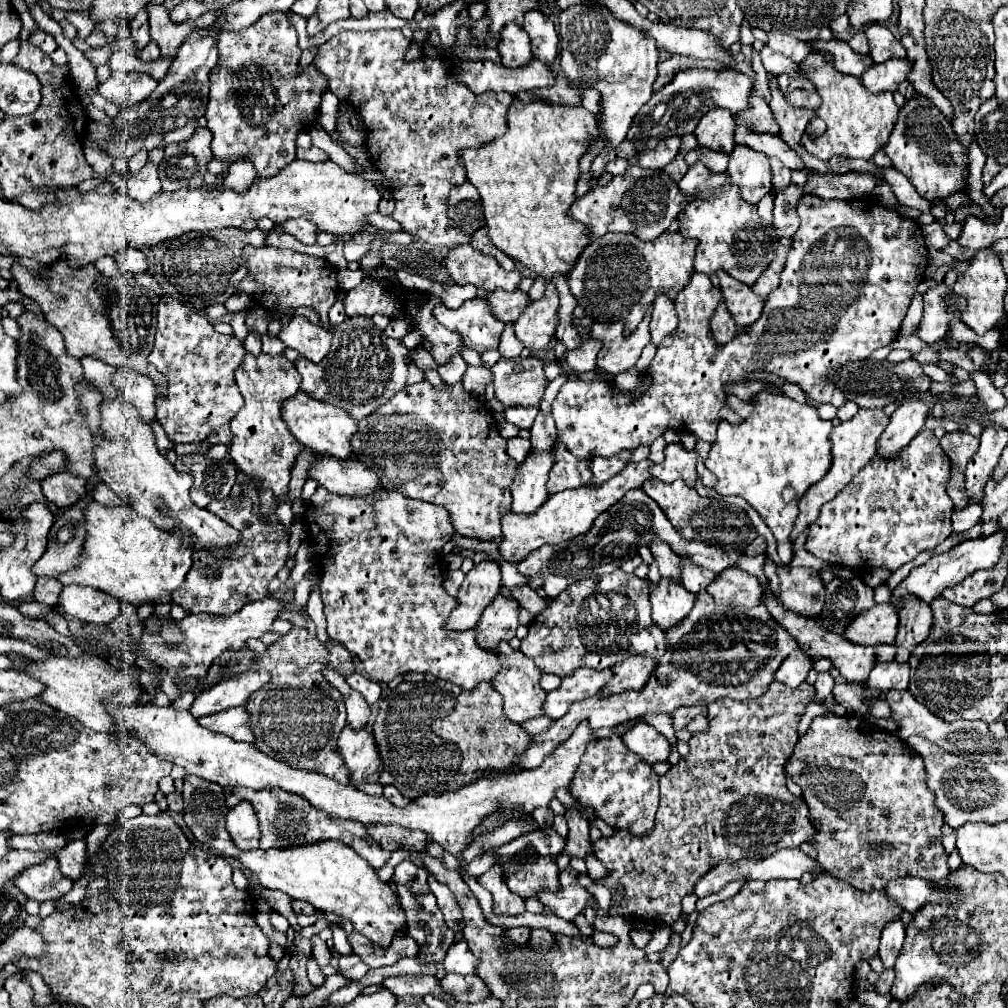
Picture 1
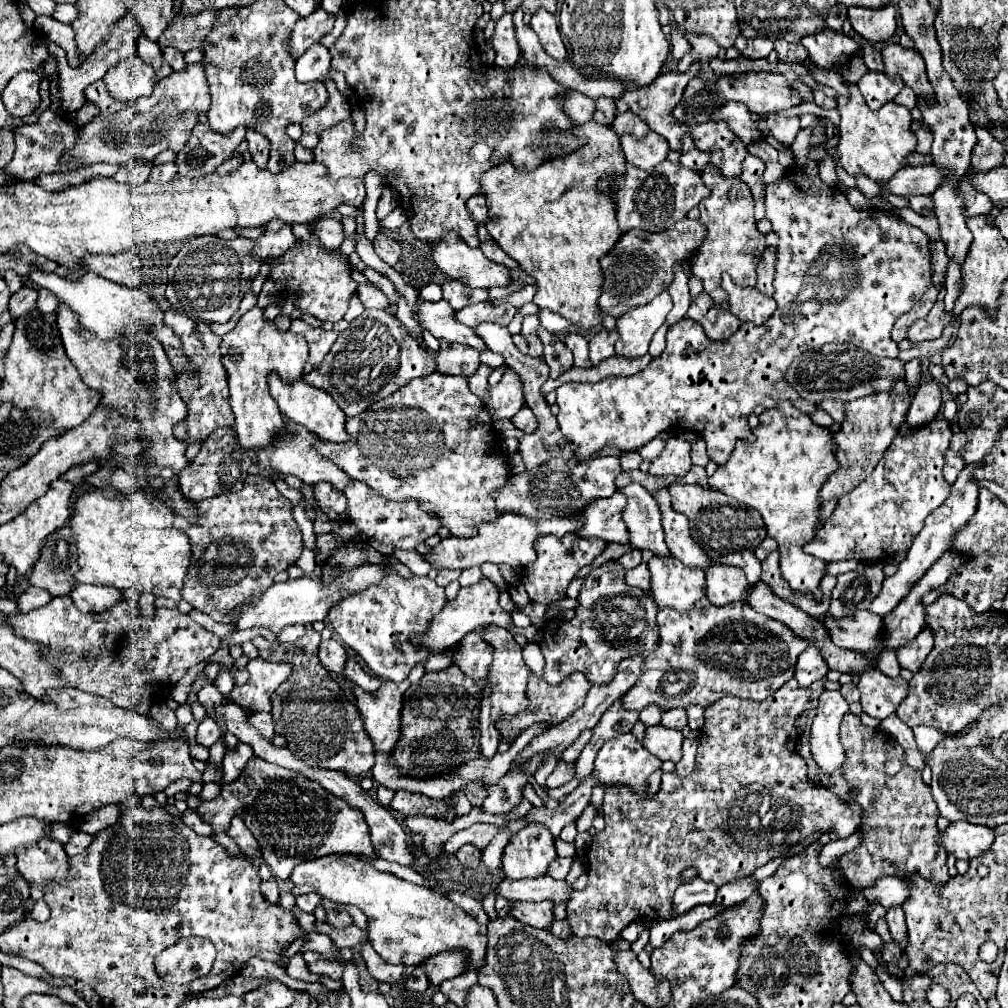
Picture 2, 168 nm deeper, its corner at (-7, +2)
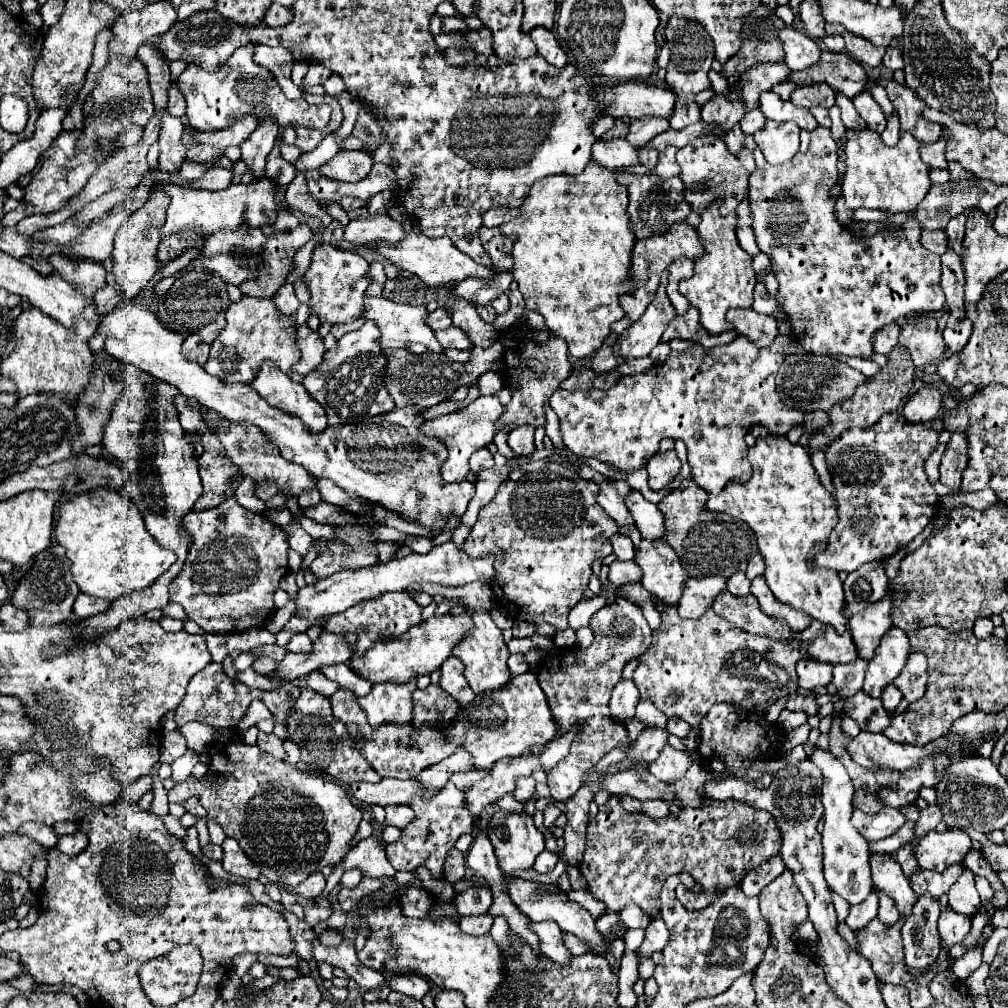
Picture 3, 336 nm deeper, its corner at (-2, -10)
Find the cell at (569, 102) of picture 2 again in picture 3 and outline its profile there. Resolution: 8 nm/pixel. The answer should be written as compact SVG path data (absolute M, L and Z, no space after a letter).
M600 117L594 125L592 125L592 131L594 131L594 137L596 139L602 139L602 135L606 133L606 131L610 131L614 127L614 119L612 117Z

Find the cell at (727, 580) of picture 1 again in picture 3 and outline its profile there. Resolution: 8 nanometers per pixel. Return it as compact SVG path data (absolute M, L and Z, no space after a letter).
M712 575L712 577L688 577L684 581L684 593L678 601L678 613L684 619L696 619L710 609L712 599L726 589L726 579Z

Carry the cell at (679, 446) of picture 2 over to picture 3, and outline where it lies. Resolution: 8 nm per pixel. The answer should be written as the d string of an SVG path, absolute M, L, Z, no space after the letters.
M664 451L658 453L656 457L652 457L646 465L646 471L650 475L648 485L650 489L658 491L662 487L666 487L680 471L680 459L676 457L676 451Z

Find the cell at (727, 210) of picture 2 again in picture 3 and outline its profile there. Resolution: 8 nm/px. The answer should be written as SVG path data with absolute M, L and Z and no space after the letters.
M720 201L700 213L702 221L698 225L698 235L704 253L694 259L694 275L678 285L678 291L688 299L688 303L700 311L700 325L712 335L732 331L732 325L726 321L726 311L732 307L750 307L754 303L752 291L756 285L752 257L740 249L736 239L736 215L720 217L718 207Z

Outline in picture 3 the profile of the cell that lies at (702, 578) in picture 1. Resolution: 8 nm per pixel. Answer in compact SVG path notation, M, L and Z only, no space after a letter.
M632 489L624 503L626 503L628 511L632 513L634 523L644 539L654 541L654 539L664 537L664 517L662 517L660 509L654 503L646 501L640 491Z

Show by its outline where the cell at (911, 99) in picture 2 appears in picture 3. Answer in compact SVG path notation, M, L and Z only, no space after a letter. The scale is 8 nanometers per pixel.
M896 113L888 119L888 127L884 129L884 133L882 133L880 137L882 137L884 145L888 145L888 147L894 147L894 145L898 143L898 139L900 139L900 129L898 129L898 117L896 117Z

